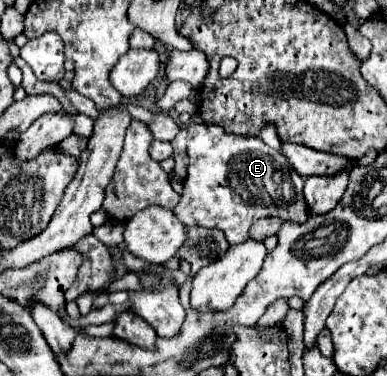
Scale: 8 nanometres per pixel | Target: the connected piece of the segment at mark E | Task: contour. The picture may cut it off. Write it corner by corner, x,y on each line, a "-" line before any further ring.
193,121
187,125
187,153
189,153
189,169
183,181
183,195
173,213
187,227
215,227
221,229
231,245
243,243
249,239
249,227
253,221
261,217
277,217
291,219
295,223
303,223
309,219
307,203
303,201
303,177
291,167
291,163
279,151
265,145
259,137
239,137
227,135
219,125
207,125
201,121

